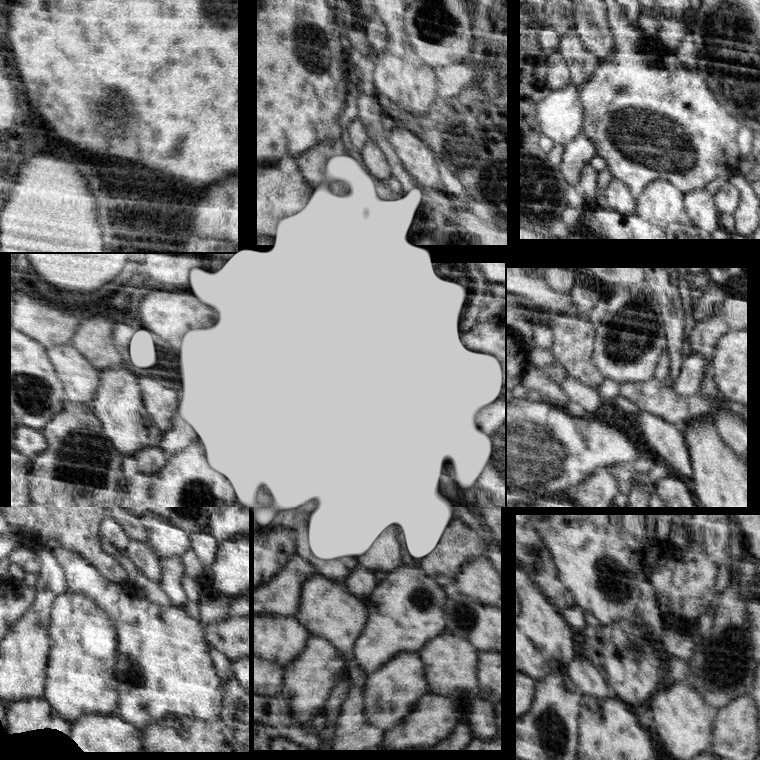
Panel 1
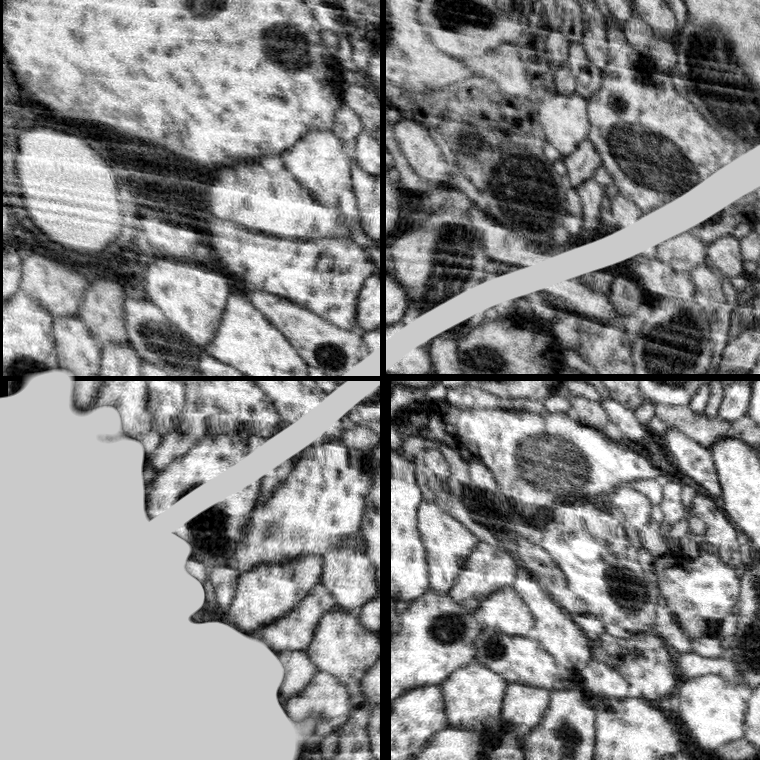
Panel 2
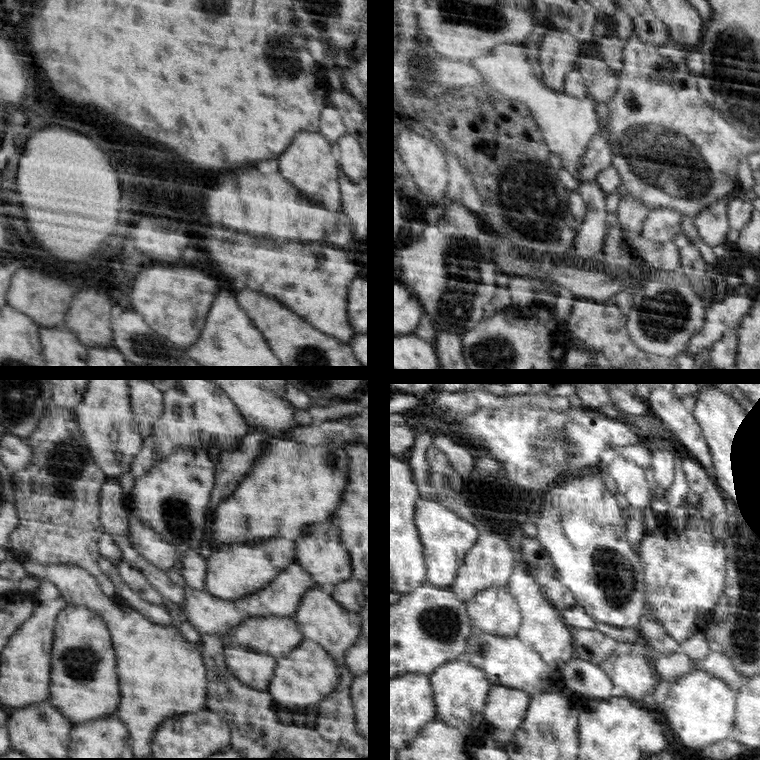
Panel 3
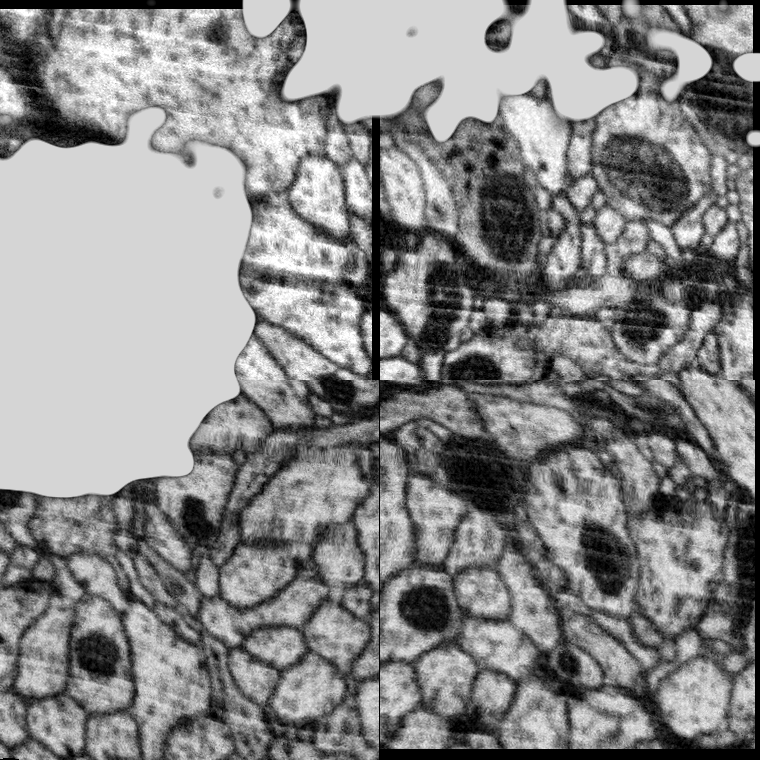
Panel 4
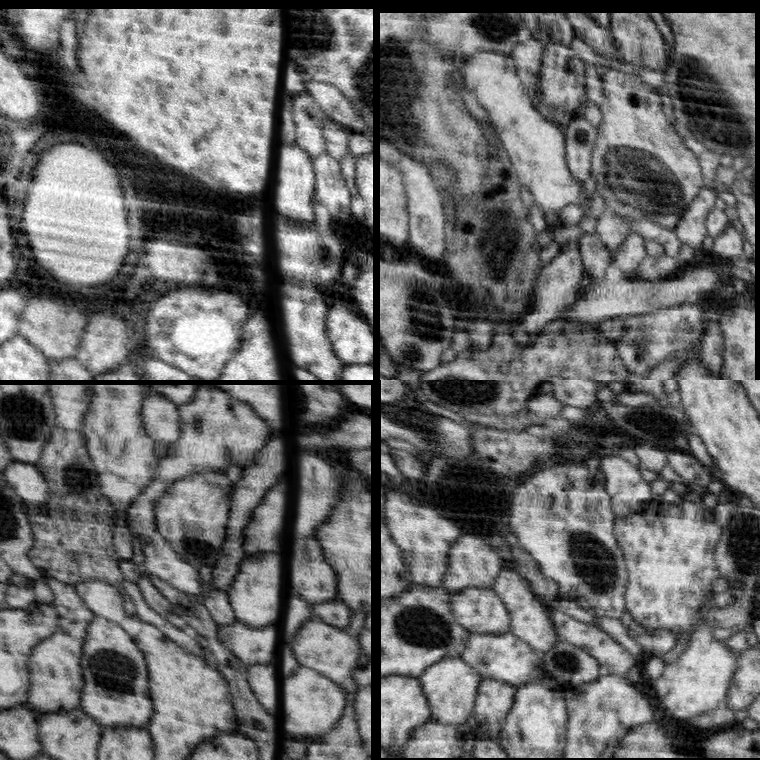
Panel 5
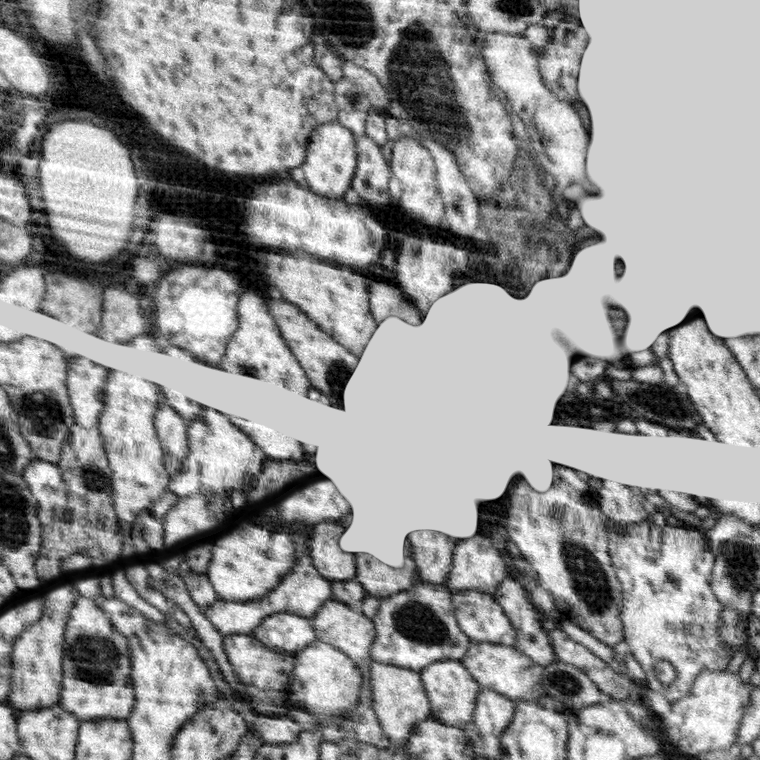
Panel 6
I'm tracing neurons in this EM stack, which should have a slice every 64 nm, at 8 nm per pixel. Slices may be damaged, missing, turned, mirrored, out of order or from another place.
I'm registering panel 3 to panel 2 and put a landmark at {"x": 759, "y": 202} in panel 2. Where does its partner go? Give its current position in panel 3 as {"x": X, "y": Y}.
{"x": 748, "y": 172}

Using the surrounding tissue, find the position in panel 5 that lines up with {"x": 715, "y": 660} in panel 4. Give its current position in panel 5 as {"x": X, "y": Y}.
{"x": 709, "y": 644}

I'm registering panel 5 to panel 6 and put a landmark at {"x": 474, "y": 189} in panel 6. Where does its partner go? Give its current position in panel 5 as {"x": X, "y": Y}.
{"x": 445, "y": 212}

